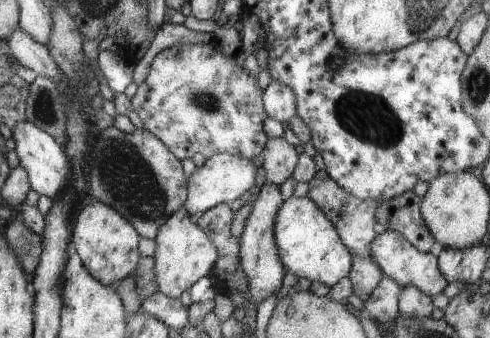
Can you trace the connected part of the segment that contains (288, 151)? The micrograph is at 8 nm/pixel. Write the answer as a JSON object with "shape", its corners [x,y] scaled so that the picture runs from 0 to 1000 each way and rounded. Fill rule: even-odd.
{"shape":[[[580,405],[549,408],[539,444],[533,518],[539,538],[573,550],[600,509],[610,473],[604,435],[590,426]]]}

